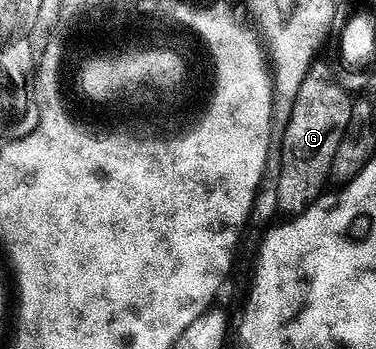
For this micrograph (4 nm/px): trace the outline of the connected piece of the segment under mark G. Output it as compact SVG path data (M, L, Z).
M318 72L308 74L301 84L287 121L281 151L277 195L280 215L294 216L305 212L305 208L328 189L333 155L337 153L337 144L341 144L341 136L345 136L352 101L352 95L347 95L345 87Z

